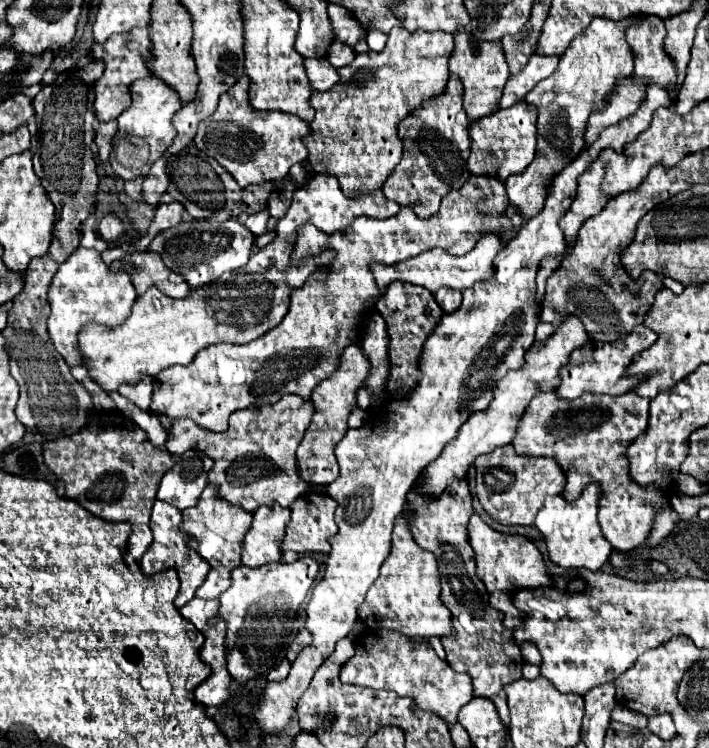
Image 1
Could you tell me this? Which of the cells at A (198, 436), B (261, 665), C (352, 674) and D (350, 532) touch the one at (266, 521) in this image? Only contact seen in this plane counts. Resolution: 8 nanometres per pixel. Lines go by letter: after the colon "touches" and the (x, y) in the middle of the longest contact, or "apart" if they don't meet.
A: touches (271, 507)
B: touches (259, 567)
C: apart
D: apart

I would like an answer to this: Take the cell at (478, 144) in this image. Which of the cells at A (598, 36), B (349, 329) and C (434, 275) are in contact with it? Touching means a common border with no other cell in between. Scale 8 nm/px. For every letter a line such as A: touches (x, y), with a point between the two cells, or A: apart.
A: touches (537, 140)
B: touches (488, 176)
C: apart

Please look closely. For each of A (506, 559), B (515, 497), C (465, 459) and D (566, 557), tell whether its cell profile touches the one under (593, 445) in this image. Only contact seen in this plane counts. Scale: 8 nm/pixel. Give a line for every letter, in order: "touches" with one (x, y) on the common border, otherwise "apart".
A: apart
B: touches (544, 456)
C: touches (526, 409)
D: touches (598, 509)

